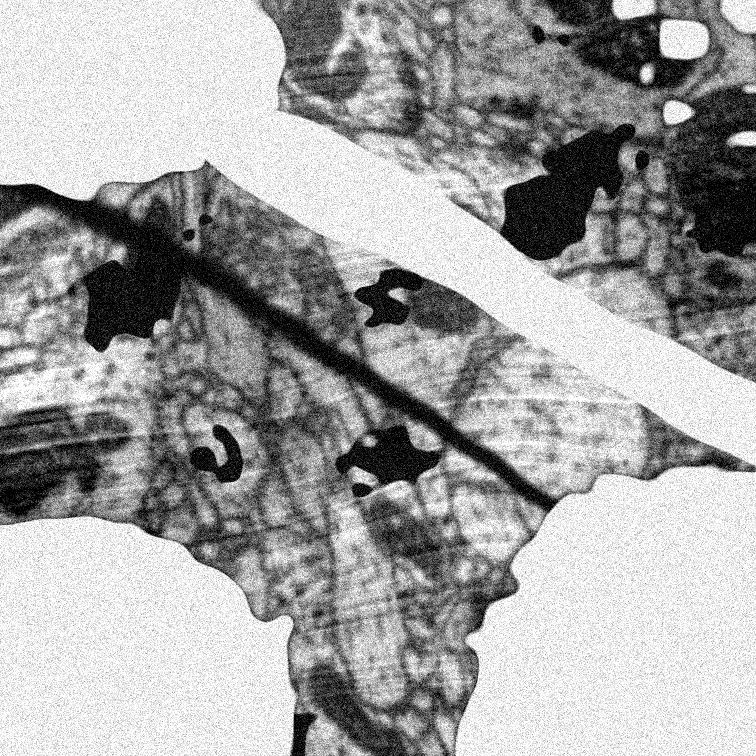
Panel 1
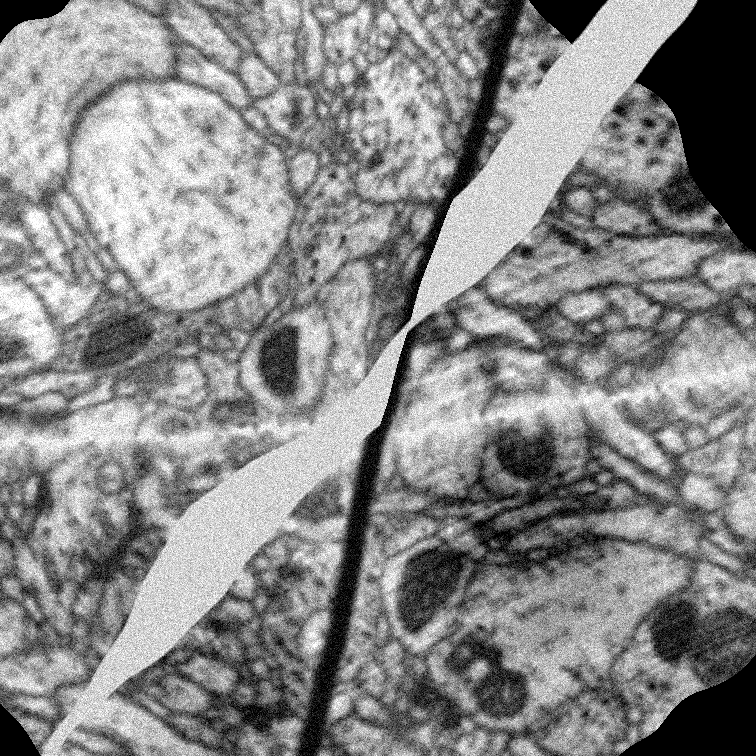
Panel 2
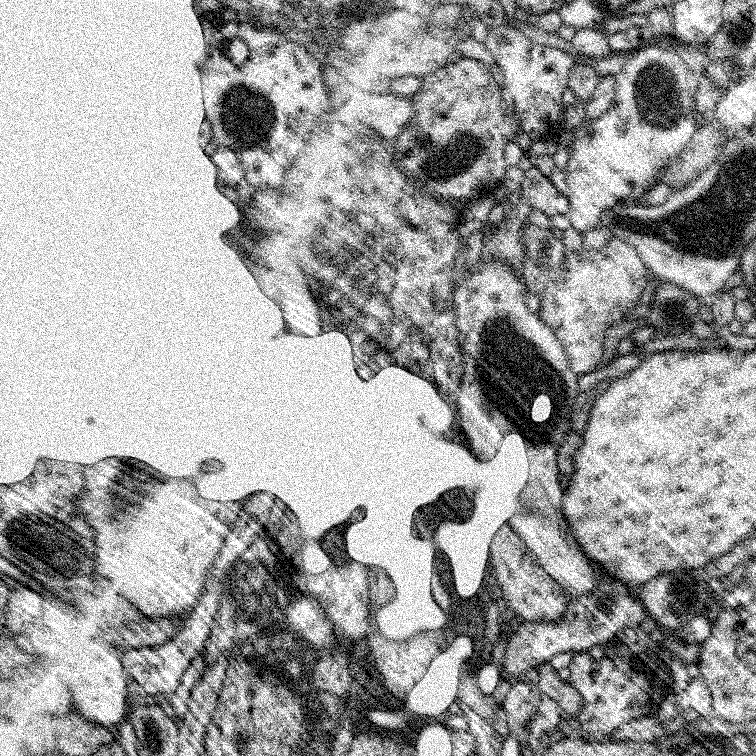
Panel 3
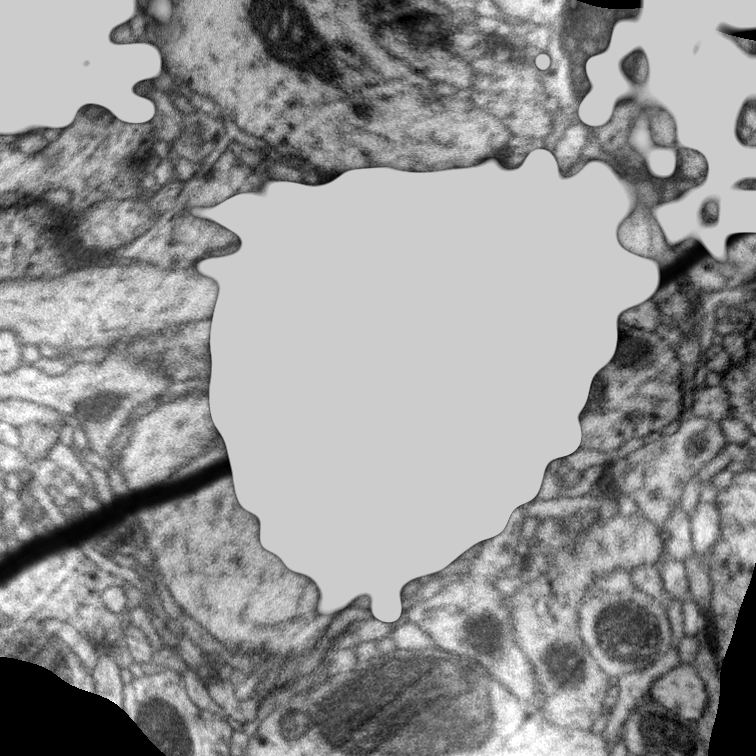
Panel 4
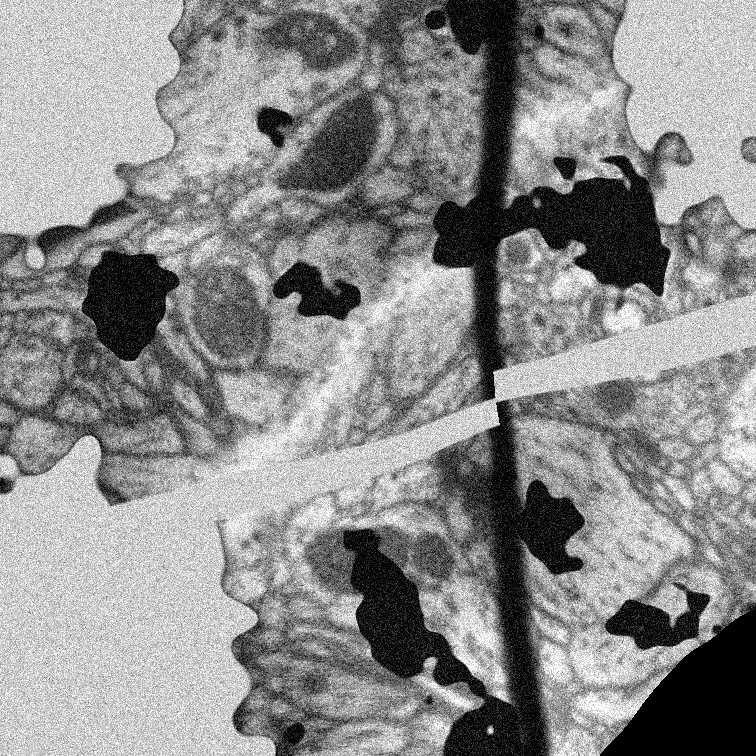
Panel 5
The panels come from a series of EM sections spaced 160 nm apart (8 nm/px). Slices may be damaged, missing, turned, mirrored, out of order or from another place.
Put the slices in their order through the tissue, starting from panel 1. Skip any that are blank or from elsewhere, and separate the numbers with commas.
1, 4, 3, 2, 5

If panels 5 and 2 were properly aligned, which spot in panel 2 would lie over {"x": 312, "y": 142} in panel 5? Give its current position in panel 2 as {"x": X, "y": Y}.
{"x": 452, "y": 591}

